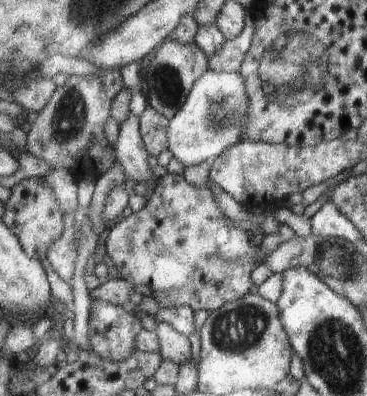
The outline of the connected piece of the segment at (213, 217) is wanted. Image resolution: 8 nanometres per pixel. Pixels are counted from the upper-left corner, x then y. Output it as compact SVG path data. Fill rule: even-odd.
M167 173L159 178L158 185L154 191L146 199L145 206L139 212L132 213L128 217L122 216L115 223L109 225L109 234L107 234L106 245L103 247L105 252L111 256L113 265L117 268L119 278L130 282L132 285L149 284L153 290L154 298L161 307L171 308L174 306L189 306L193 311L203 310L203 302L209 302L209 308L215 308L215 302L225 302L225 296L245 296L249 294L251 288L251 270L253 270L260 260L257 257L260 248L260 238L248 233L239 226L238 221L232 221L223 214L223 211L215 201L214 193L211 191L210 184L206 185L191 185L183 175L178 173Z

